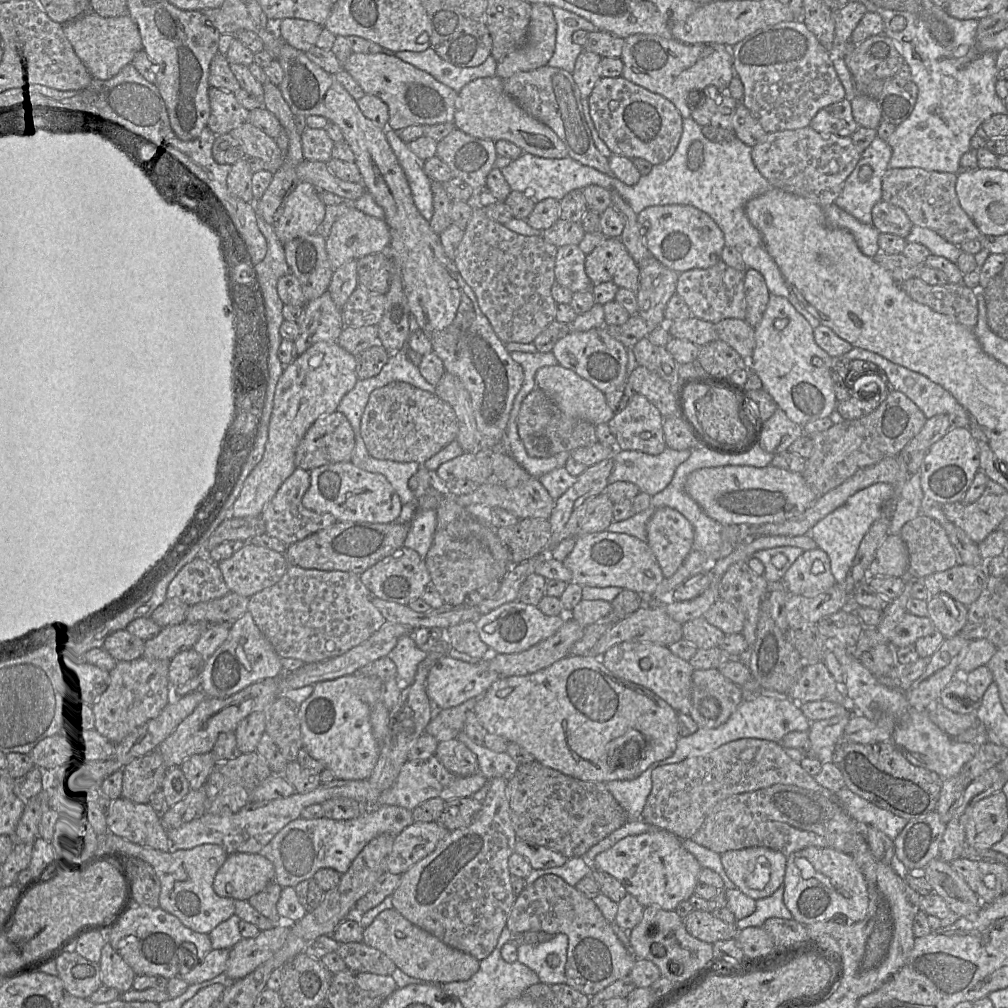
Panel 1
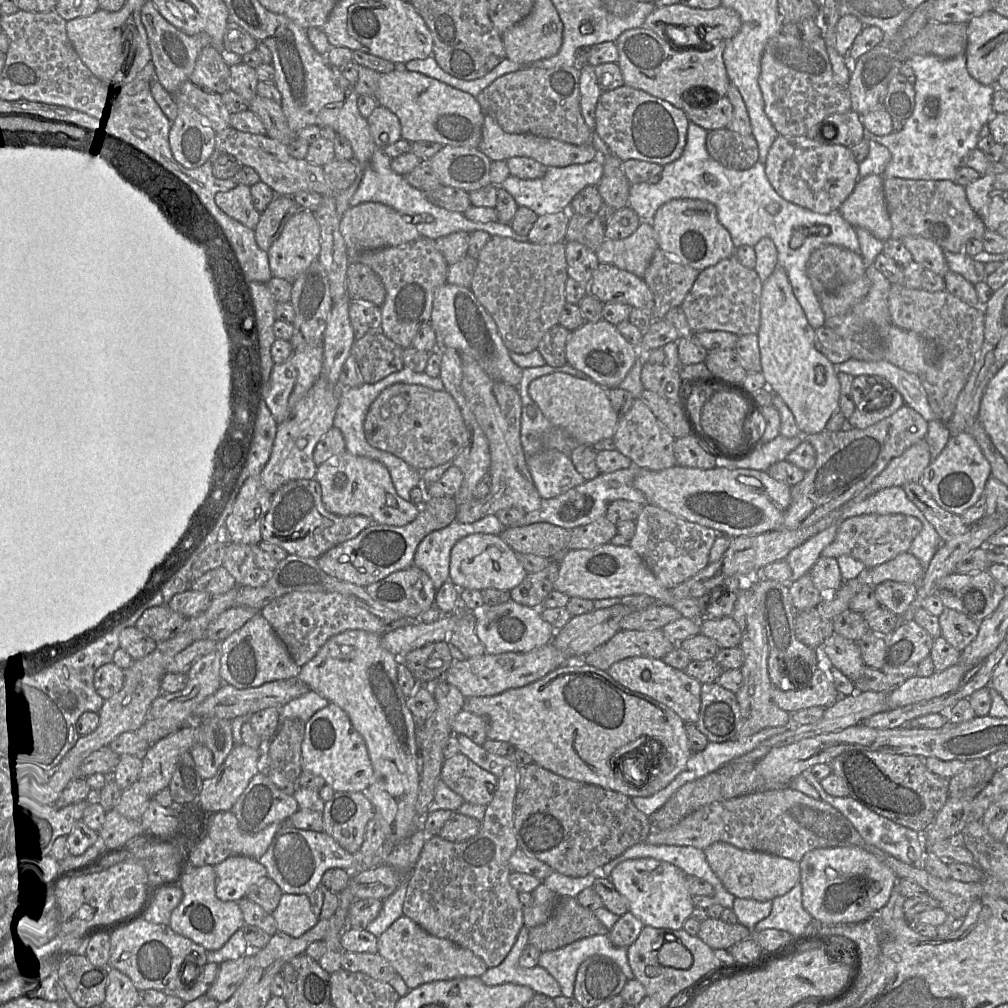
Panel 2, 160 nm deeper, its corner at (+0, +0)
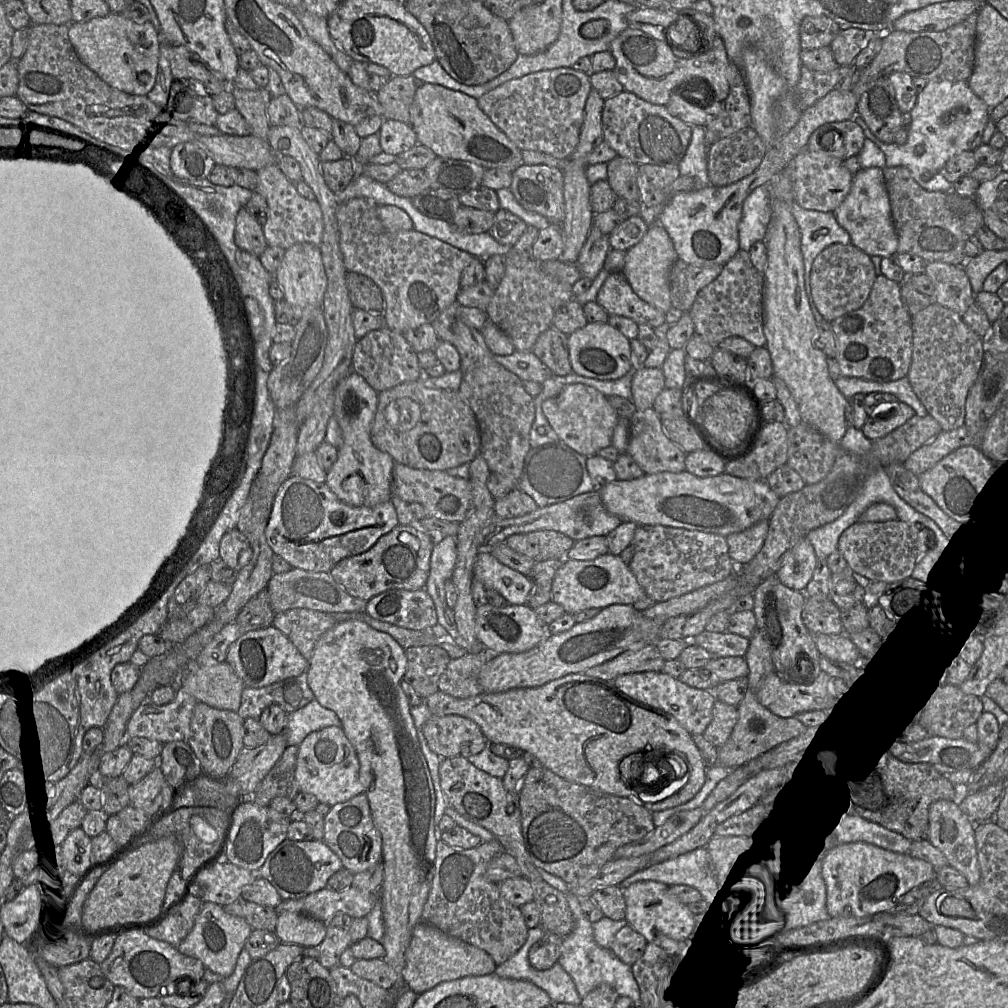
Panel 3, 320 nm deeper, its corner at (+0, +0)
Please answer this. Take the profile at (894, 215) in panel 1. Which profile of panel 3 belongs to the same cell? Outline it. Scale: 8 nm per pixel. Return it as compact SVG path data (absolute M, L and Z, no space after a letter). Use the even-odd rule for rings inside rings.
M930 262L925 273L935 287L934 301L940 305L963 315L976 301L976 294L962 266Z

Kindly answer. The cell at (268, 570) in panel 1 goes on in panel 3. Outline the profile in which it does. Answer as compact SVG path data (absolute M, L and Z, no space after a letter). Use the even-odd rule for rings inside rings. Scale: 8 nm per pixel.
M238 529L226 533L220 542L220 559L231 569L240 571L252 558L248 539Z

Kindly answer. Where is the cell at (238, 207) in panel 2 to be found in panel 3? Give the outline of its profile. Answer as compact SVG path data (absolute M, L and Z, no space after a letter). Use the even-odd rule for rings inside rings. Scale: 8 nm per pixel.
M245 207L237 213L234 238L239 248L258 257L268 247L263 225Z

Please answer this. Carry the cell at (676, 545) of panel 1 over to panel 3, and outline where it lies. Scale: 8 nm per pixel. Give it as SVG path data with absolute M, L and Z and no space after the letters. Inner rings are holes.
M663 525L638 526L632 541L635 553L629 568L646 596L664 602L722 581L738 567L730 558L726 538Z

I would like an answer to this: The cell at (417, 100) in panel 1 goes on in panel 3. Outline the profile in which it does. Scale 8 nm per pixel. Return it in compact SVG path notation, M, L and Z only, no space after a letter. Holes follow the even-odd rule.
M431 83L418 84L414 100L410 106L410 125L414 130L418 144L432 150L437 157L470 161L485 169L500 168L514 172L523 165L520 150L481 110L478 100L462 92Z

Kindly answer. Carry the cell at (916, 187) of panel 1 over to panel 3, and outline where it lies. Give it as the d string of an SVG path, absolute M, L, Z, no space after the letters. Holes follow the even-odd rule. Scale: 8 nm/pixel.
M885 167L883 172L899 240L897 253L915 254L927 263L963 264L967 260L964 252L966 241L984 225L983 211L978 205L965 215L955 214L948 208L947 193L923 189L913 179L908 168Z

